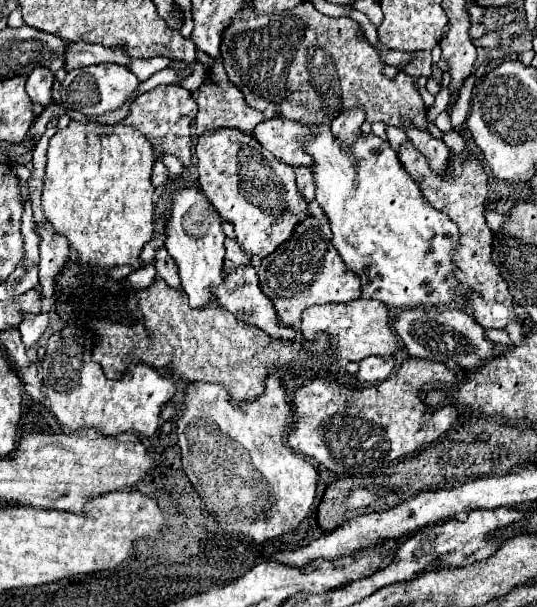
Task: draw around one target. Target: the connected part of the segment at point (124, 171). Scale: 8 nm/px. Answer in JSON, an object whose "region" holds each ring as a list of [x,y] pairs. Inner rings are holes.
{"region":[[[70,121],[66,129],[58,129],[48,145],[48,163],[44,177],[42,209],[52,227],[66,235],[70,247],[78,251],[80,263],[98,265],[104,269],[116,265],[140,267],[142,247],[152,239],[154,233],[154,187],[150,183],[152,165],[156,161],[152,143],[132,127],[122,123],[100,125],[96,121]]]}

